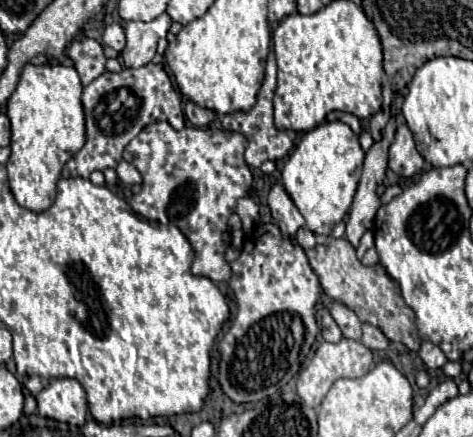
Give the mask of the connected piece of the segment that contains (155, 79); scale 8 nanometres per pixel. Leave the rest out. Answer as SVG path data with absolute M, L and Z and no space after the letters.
M149 63L139 69L123 69L119 73L103 73L91 85L83 89L83 109L85 109L85 123L87 123L87 141L81 147L79 153L75 153L65 165L63 165L63 177L89 177L93 171L105 171L115 169L121 161L123 149L127 143L139 135L143 127L155 121L169 121L173 129L185 127L185 115L181 109L181 95L173 89L169 75L165 73L161 63Z

